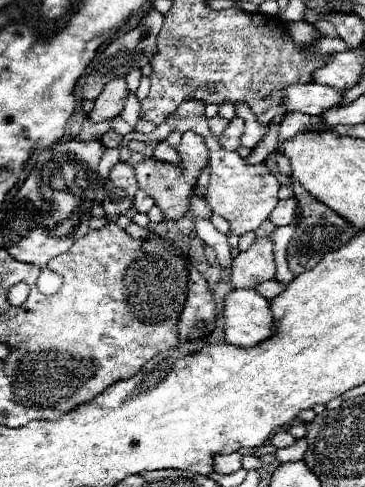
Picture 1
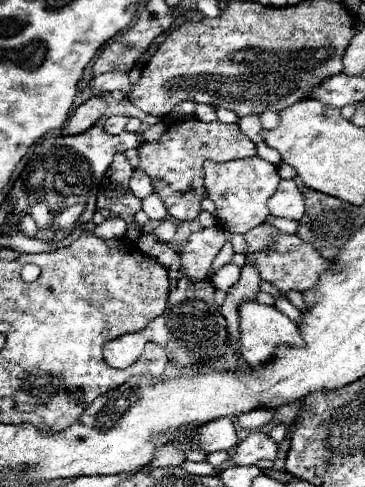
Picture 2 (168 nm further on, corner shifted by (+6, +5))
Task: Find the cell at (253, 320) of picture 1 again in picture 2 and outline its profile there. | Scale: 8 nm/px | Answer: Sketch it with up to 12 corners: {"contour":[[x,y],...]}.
{"contour":[[244,300],[240,348],[252,368],[278,344],[304,344],[276,306]]}

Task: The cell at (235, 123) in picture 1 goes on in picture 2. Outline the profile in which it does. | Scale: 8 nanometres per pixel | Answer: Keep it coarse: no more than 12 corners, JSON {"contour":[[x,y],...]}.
{"contour":[[174,122],[138,148],[168,214],[194,220],[204,160],[254,156],[238,124]]}

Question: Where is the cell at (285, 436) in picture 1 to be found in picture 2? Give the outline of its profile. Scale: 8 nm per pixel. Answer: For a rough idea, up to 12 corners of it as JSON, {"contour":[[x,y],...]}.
{"contour":[[252,432],[220,468],[252,466],[274,460],[278,444],[264,432]]}

